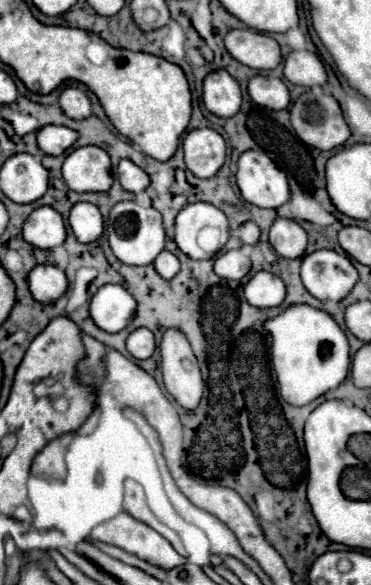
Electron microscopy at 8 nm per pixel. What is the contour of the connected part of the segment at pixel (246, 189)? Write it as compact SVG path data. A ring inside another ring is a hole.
M246 150L240 156L236 182L242 198L260 208L280 208L290 198L286 174L262 150Z

